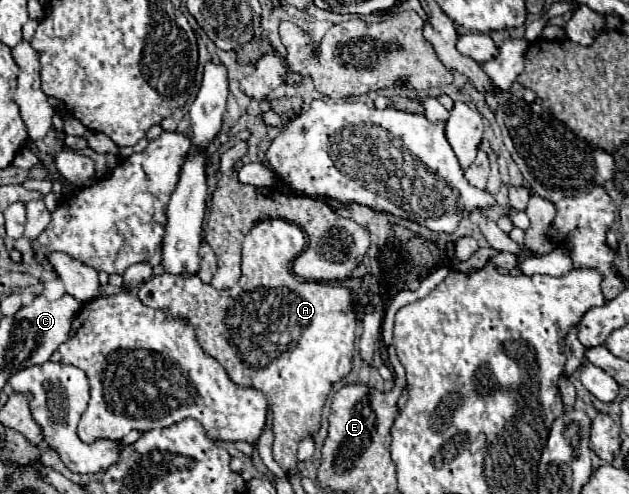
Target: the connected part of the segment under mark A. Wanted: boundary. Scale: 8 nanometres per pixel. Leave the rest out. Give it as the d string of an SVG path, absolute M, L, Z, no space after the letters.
M264 219L256 223L242 241L242 277L232 289L214 289L196 275L182 277L166 273L146 281L138 289L138 297L144 305L164 309L168 315L190 323L204 353L214 357L236 385L258 389L266 397L272 413L274 461L286 475L296 473L298 443L318 433L322 409L334 383L350 373L356 339L356 313L352 311L350 291L340 285L302 281L292 273L292 259L300 255L304 247L306 237L300 227L284 219Z

